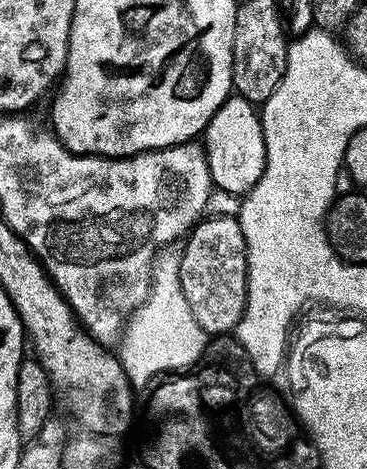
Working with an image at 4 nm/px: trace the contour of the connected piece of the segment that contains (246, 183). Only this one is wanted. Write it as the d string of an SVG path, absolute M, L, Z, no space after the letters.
M234 100L227 101L214 113L204 131L206 163L210 169L210 181L226 194L245 196L257 184L266 167L266 145L261 133L250 134L250 118L245 105L237 106Z

